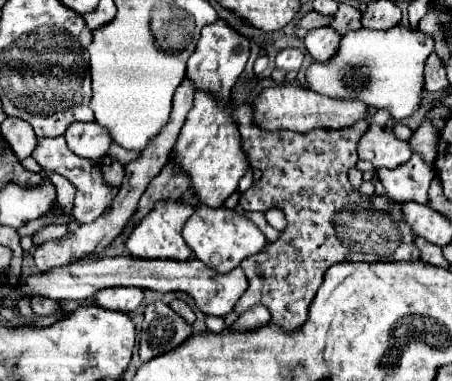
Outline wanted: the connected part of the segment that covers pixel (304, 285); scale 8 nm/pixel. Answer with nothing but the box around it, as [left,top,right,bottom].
[233,98,371,332]

